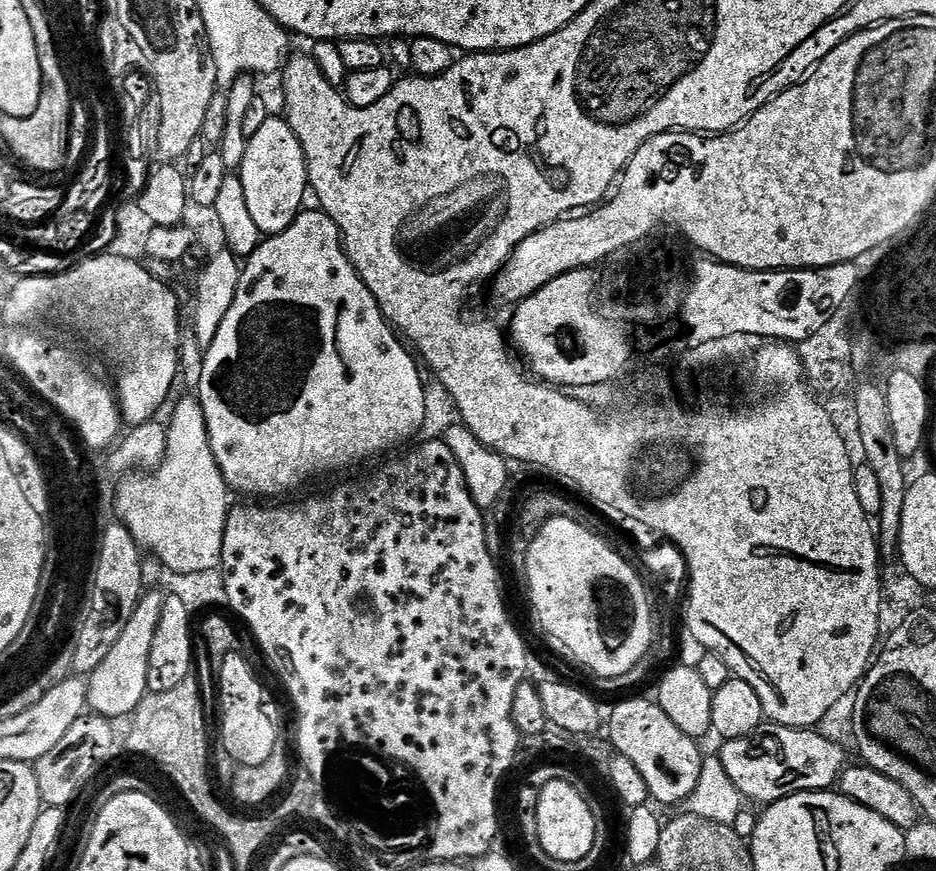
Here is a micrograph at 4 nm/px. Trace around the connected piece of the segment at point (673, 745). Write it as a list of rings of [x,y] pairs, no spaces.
[[[655,699],[622,701],[613,710],[612,717],[609,720],[607,717],[606,736],[611,740],[615,751],[621,756],[630,758],[630,762],[634,762],[635,768],[638,769],[638,774],[642,774],[642,778],[646,778],[648,794],[653,801],[680,806],[699,786],[699,775],[702,774],[705,759],[702,753],[700,754],[699,746],[696,745],[699,743],[693,737],[682,734],[682,730],[678,730],[678,726],[674,726],[674,722],[670,722],[670,718],[661,710]]]

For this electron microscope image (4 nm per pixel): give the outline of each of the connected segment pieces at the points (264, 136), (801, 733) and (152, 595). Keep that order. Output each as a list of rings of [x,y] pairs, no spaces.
[[[269,115],[253,137],[248,138],[246,158],[238,173],[242,190],[246,190],[246,207],[254,218],[254,226],[265,237],[284,232],[296,221],[305,207],[304,195],[309,195],[308,163],[298,142],[298,134],[288,125],[287,119]]]
[[[769,723],[749,736],[723,741],[718,755],[730,781],[749,801],[757,800],[760,806],[778,802],[799,792],[823,792],[839,781],[846,767],[844,752],[820,730],[787,728]]]
[[[145,591],[141,596],[134,614],[130,614],[130,622],[126,622],[126,630],[122,630],[122,638],[114,642],[110,654],[87,677],[88,708],[97,716],[131,717],[137,706],[149,695],[148,675],[150,674],[150,650],[154,646],[154,634],[158,630],[158,622],[162,618],[162,606],[166,599],[165,593]]]

